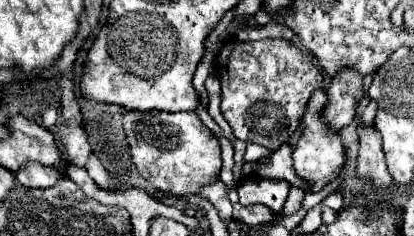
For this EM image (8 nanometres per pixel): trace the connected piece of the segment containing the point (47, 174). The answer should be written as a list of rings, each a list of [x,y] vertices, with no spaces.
[[[28,164],[24,170],[20,170],[16,174],[16,180],[26,188],[50,188],[50,186],[56,186],[62,176],[64,174],[58,172],[56,168],[40,166],[40,164]]]

